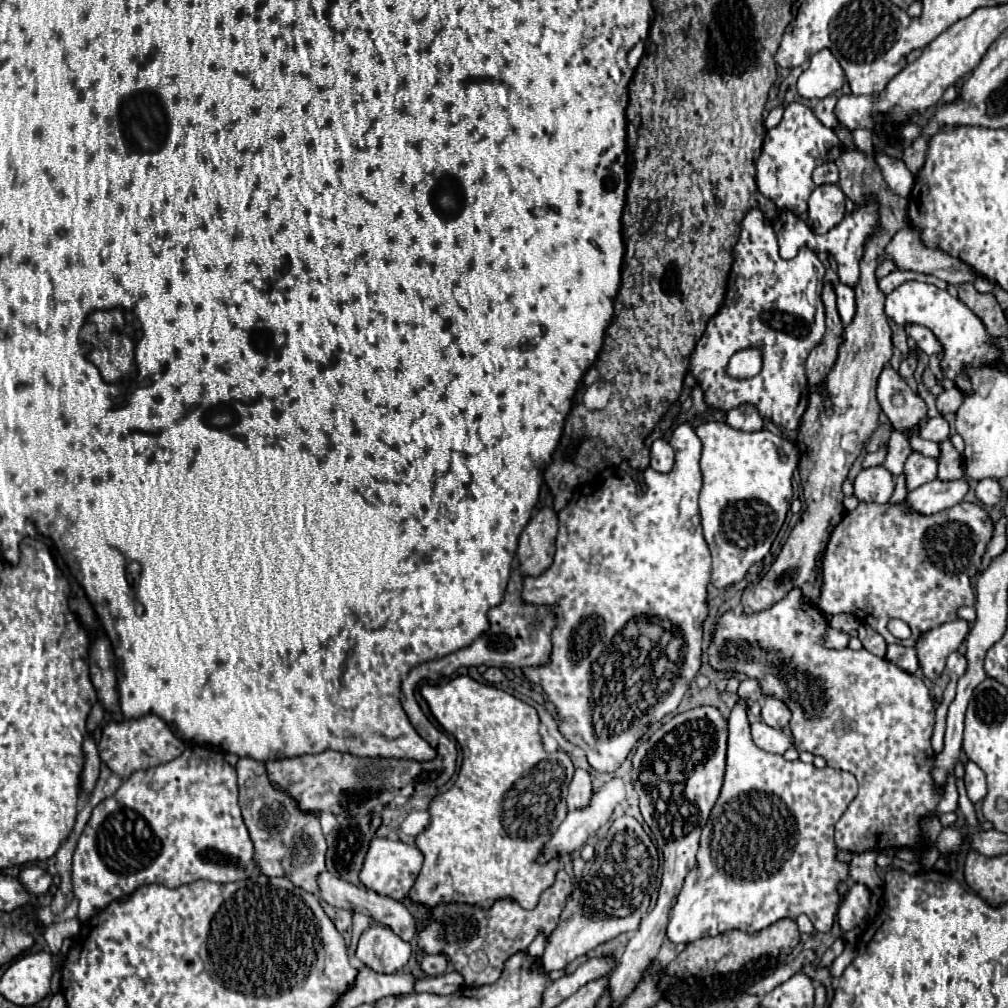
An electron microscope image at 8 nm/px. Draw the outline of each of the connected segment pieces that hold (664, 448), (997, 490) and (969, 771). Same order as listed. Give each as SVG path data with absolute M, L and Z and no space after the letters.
M657 439L651 445L651 467L659 473L669 473L675 463L675 451L665 439Z
M983 479L975 487L975 497L985 507L995 507L1001 501L1001 485L995 479Z
M969 761L965 765L965 787L967 787L967 795L969 795L971 803L977 803L987 793L985 773L973 761Z

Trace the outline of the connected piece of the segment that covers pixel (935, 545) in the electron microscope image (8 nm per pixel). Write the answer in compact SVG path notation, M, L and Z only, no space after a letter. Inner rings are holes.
M963 501L957 503L955 509L945 509L929 517L909 511L905 505L859 503L857 509L847 511L843 521L831 533L823 557L823 587L817 607L827 615L855 615L861 623L867 623L881 633L887 643L903 643L905 647L913 647L921 633L947 621L955 621L957 607L973 605L975 593L969 581L981 565L981 557L991 537L993 523L987 511L977 503ZM893 617L903 619L911 627L913 635L907 641L899 641L887 631L887 621Z

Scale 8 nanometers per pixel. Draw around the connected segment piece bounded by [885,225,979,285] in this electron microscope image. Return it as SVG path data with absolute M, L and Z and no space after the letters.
M907 225L905 229L897 231L885 251L887 251L887 255L895 261L897 269L915 271L915 273L929 273L929 275L935 275L935 277L943 279L943 281L949 283L949 285L975 283L975 279L979 277L979 273L975 273L975 271L973 271L967 263L963 263L961 259L957 259L957 257L953 257L953 255L949 255L949 253L941 251L941 249L927 247L927 245L921 241L921 233L919 233L913 225Z

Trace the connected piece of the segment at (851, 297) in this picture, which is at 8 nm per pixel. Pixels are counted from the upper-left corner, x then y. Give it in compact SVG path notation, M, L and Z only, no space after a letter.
M839 283L835 287L835 293L837 293L837 309L839 309L839 315L841 315L841 321L845 325L849 325L849 321L853 321L855 317L855 291L853 287L845 285L845 283Z

